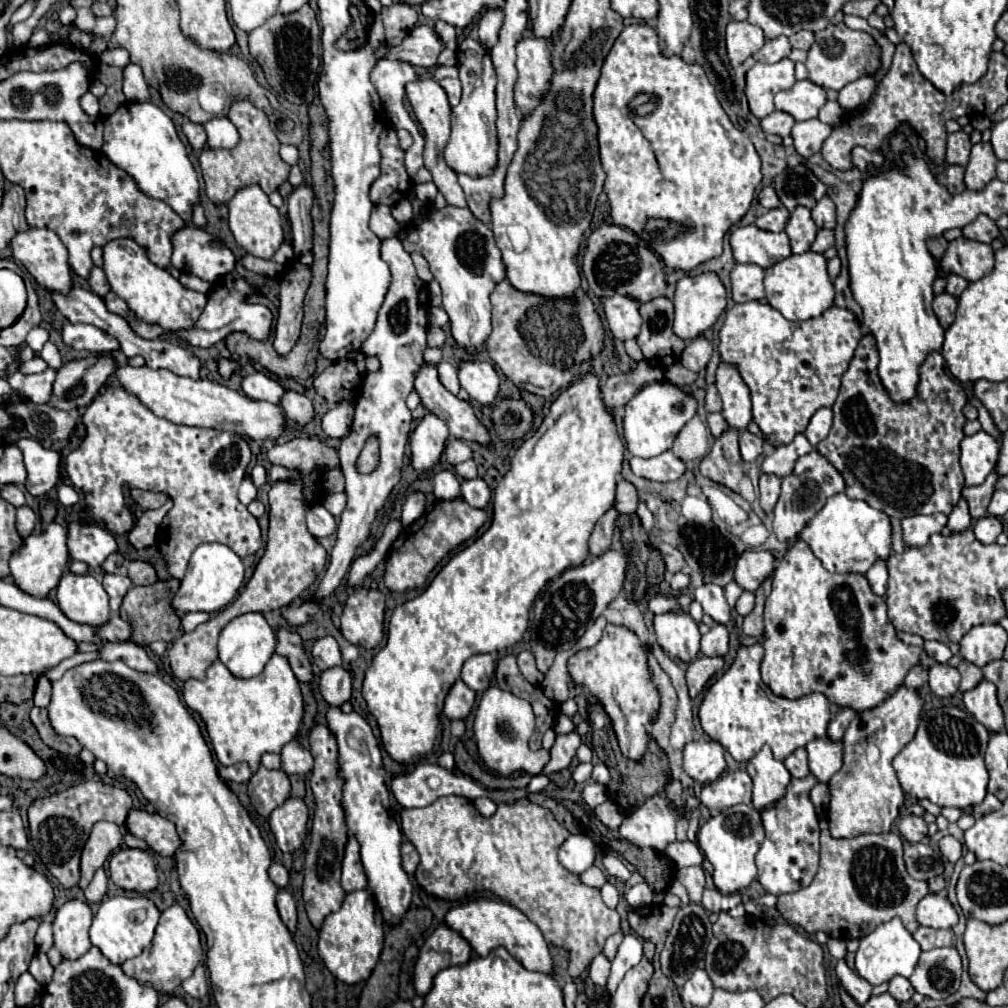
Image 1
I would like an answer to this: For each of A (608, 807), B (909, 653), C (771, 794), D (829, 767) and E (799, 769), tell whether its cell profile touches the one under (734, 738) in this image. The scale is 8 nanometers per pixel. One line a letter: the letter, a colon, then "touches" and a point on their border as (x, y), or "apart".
A: apart
B: touches (785, 697)
C: touches (771, 752)
D: touches (814, 739)
E: touches (792, 752)

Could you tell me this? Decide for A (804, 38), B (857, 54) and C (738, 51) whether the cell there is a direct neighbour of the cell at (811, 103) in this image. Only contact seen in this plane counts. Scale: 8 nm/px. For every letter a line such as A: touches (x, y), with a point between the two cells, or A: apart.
A: apart
B: touches (816, 84)
C: apart

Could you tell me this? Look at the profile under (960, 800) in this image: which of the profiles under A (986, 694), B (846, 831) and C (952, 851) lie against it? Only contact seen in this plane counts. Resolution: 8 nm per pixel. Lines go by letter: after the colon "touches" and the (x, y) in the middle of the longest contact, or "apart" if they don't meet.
A: touches (977, 721)
B: touches (898, 753)
C: apart

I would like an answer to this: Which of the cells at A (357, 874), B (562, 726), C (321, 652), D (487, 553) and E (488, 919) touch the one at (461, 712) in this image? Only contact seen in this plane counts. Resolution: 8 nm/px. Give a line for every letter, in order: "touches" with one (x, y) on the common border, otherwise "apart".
A: apart
B: apart
C: apart
D: touches (446, 696)
E: apart

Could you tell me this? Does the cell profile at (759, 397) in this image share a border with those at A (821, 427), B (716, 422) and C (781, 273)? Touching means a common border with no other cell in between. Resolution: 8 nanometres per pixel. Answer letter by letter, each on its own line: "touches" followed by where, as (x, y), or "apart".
A: touches (814, 413)
B: apart
C: touches (795, 320)

